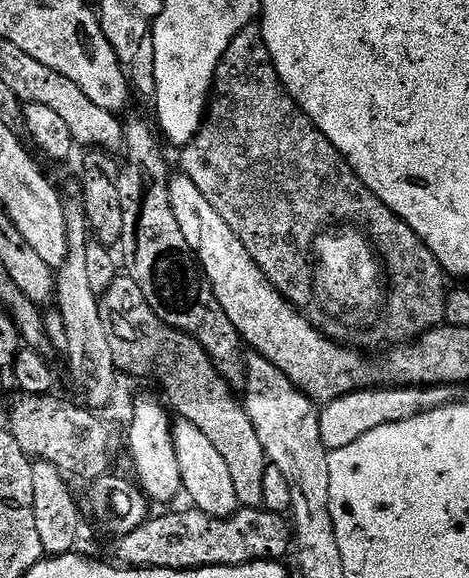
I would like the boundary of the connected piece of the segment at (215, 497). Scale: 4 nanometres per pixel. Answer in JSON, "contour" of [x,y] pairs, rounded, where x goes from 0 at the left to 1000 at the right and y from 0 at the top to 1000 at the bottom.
{"contour":[[[390,727],[377,728],[367,740],[367,766],[384,811],[384,839],[416,881],[469,898],[488,898],[514,881],[499,851],[499,830],[490,830],[490,810],[482,810],[482,796],[473,796],[465,775],[456,775],[456,768],[448,768],[448,761],[439,761],[439,754],[422,747],[422,740]]]}

